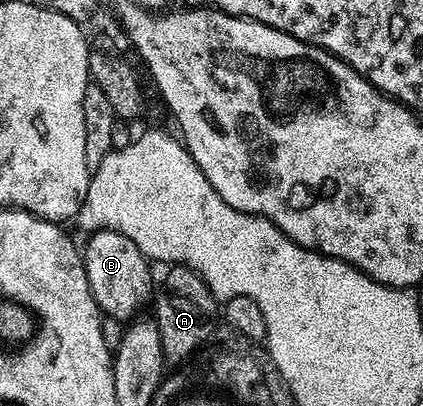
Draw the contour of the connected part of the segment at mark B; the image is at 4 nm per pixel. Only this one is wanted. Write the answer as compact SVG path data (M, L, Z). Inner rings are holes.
M109 228L97 229L89 237L92 238L82 245L82 256L86 279L90 283L90 291L94 295L96 305L104 317L131 322L147 301L149 304L154 293L152 273L148 270L150 262L142 255L142 251L138 251L138 247L134 247L130 239L126 239L126 235L118 231Z

